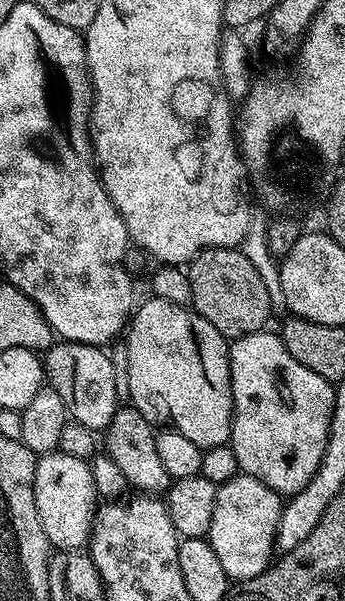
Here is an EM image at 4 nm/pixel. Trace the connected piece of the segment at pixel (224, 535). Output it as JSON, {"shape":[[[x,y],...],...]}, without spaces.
{"shape":[[[240,473],[219,486],[208,538],[216,557],[220,557],[220,565],[224,565],[227,580],[255,579],[270,566],[276,555],[274,534],[278,532],[283,506],[283,496],[251,475]]]}

